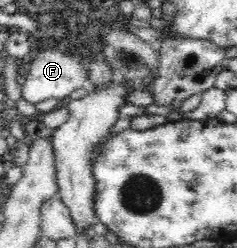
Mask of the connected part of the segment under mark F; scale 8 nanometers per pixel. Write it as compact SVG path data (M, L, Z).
M67 45L65 51L53 47L50 49L41 49L41 51L29 63L29 73L22 84L22 98L27 103L39 103L45 99L62 100L69 96L75 89L87 88L90 90L92 85L85 69L85 61L81 58L81 53L75 49L69 49Z

